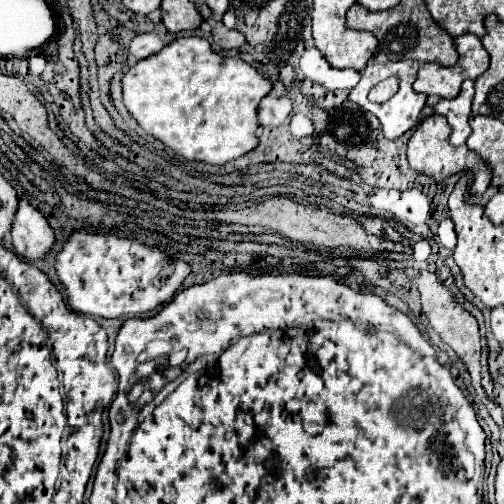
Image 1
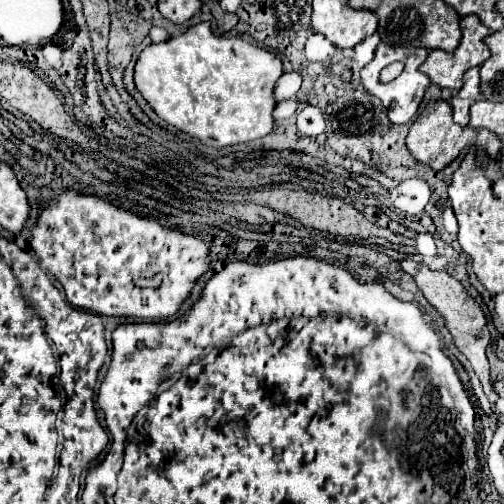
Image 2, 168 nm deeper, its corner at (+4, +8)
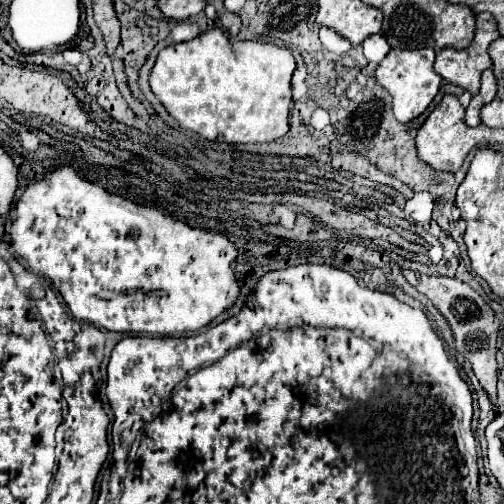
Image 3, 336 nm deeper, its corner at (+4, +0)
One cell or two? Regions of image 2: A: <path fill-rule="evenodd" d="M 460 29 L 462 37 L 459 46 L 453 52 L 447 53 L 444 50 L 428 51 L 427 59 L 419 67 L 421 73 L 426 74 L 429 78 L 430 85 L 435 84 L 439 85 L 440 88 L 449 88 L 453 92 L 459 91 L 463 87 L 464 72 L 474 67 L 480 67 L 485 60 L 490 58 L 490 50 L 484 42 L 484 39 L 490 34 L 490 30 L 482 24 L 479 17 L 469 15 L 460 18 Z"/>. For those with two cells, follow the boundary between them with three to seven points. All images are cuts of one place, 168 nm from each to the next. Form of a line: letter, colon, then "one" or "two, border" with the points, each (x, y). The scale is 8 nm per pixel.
A: one

